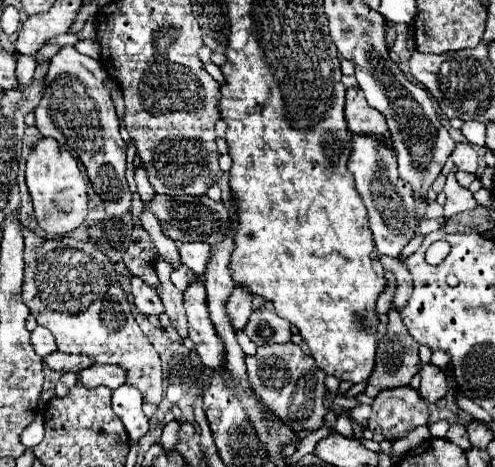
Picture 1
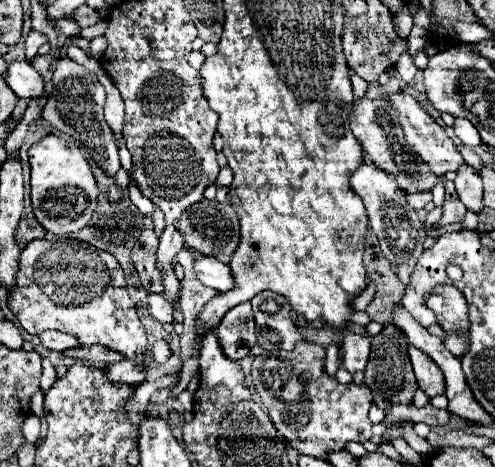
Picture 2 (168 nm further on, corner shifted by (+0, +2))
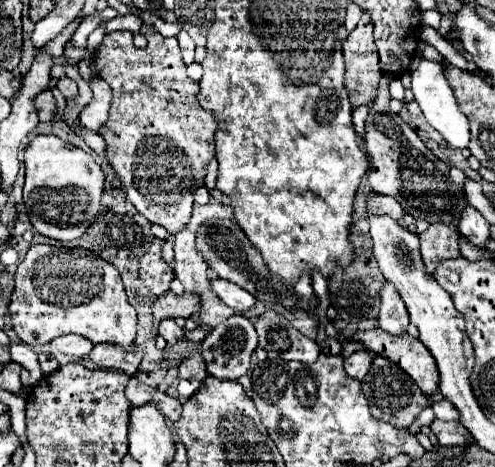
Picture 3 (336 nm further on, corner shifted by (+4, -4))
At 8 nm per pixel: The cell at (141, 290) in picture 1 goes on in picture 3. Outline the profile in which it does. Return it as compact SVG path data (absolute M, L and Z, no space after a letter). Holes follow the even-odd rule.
M163 320L163 322L159 324L159 334L167 340L167 346L173 346L173 344L185 340L185 336L183 336L185 330L179 328L179 326L175 324L175 320Z

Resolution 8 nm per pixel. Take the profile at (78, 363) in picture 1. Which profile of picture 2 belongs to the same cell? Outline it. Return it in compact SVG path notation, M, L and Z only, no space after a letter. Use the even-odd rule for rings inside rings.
M77 346L77 348L69 348L63 352L63 356L67 360L79 360L83 364L95 364L95 362L119 362L123 360L123 356L119 356L117 352L109 350L109 348L103 348L103 346Z

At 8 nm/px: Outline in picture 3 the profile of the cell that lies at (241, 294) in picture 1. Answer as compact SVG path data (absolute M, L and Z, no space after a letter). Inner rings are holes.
M241 314L231 316L229 320L217 324L207 338L201 342L201 354L207 364L207 374L215 376L219 380L237 380L249 370L249 360L251 354L257 348L257 332L251 320L247 320Z

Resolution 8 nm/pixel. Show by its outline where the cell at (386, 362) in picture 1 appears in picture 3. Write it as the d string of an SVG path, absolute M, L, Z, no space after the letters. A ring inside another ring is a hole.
M377 358L373 360L371 372L367 374L367 378L363 378L363 394L369 400L369 408L371 414L377 420L389 422L395 428L409 428L413 424L413 420L417 418L417 414L431 406L429 398L421 392L421 388L403 372L399 370L399 366L395 366L393 362L387 362L385 358Z

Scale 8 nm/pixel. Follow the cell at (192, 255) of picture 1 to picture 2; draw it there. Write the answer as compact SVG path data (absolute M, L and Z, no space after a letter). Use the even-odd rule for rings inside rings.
M197 254L195 262L193 262L195 274L197 278L205 284L215 288L217 292L227 292L233 288L233 280L231 280L231 270L227 264L215 260L215 256L203 256Z

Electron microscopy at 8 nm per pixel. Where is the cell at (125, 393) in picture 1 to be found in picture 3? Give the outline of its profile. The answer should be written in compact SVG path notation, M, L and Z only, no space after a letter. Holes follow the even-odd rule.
M181 380L179 382L179 394L185 398L191 398L201 388L203 388L203 382L199 382L199 380Z

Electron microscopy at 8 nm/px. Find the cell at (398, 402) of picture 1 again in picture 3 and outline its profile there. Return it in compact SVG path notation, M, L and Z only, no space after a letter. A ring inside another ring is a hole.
M435 420L431 424L431 430L433 430L433 434L439 438L439 442L443 446L461 446L461 448L467 448L467 446L475 444L475 440L471 438L471 434L459 422Z

